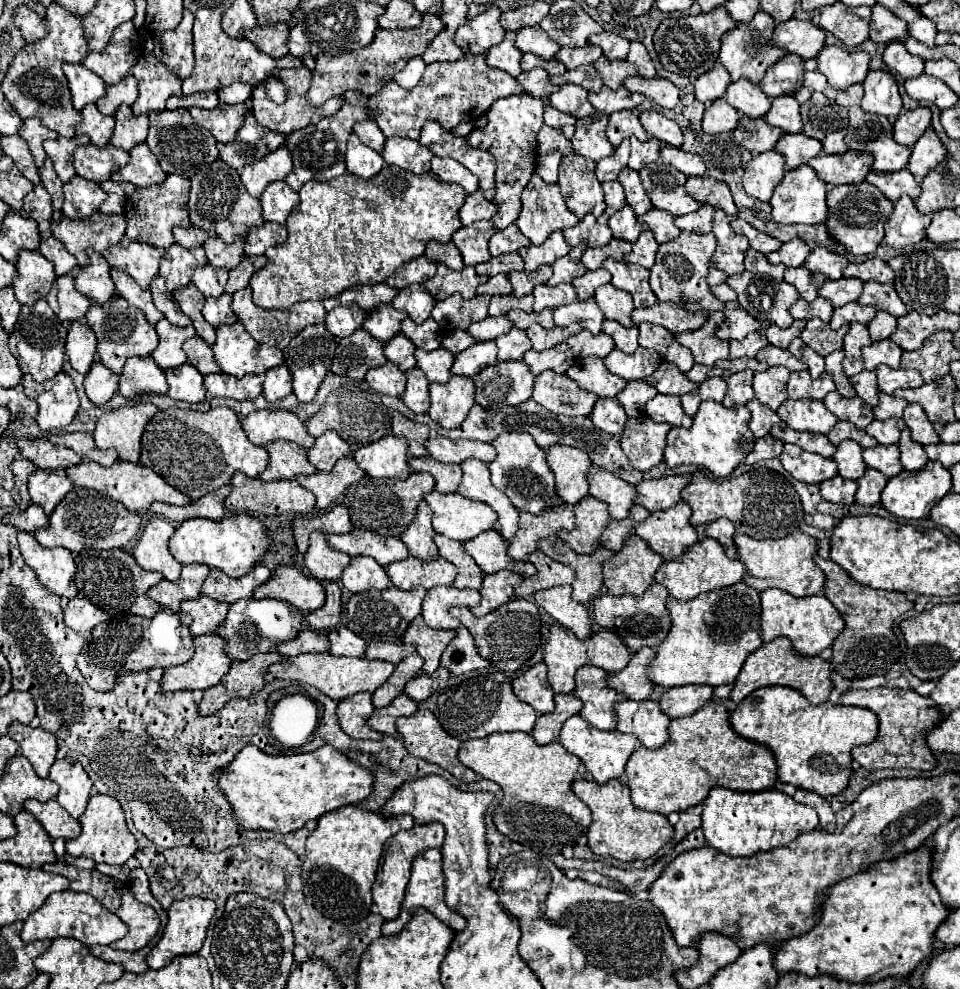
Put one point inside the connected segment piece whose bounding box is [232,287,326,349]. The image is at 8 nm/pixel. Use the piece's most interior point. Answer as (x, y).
(271, 326)

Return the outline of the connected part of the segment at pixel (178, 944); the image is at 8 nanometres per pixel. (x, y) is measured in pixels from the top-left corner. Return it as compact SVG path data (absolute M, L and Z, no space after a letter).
M186 897L180 901L174 901L168 909L168 923L164 927L164 933L160 937L160 941L152 947L152 951L146 957L146 963L150 969L162 969L166 967L176 955L192 955L196 953L202 943L204 943L204 935L206 935L206 927L212 919L216 911L216 903L210 899L202 899L202 897Z

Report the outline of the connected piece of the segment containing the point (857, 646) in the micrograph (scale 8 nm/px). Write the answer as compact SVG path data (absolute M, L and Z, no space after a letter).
M816 555L814 561L826 575L824 595L832 601L832 605L846 621L844 633L832 645L834 657L830 659L830 663L834 663L834 669L846 679L886 675L900 657L900 643L892 629L894 621L908 613L914 607L914 601L910 601L908 595L898 591L876 591L872 587L858 585L840 565L830 559L822 559Z

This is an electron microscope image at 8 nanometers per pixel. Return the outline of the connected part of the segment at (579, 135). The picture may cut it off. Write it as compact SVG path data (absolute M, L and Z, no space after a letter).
M594 113L594 117L578 119L576 133L572 137L574 153L592 161L610 157L614 147L606 137L606 123L608 117L604 113Z

